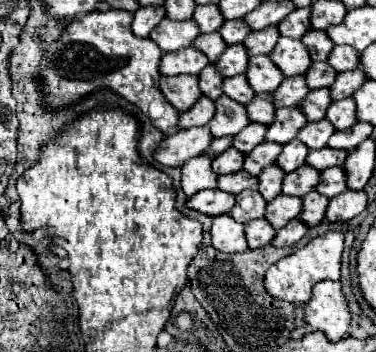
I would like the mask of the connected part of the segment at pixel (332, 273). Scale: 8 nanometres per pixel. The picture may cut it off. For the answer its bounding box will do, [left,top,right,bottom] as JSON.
[264,231,344,305]

